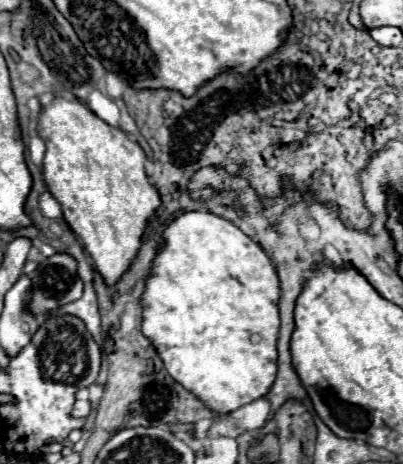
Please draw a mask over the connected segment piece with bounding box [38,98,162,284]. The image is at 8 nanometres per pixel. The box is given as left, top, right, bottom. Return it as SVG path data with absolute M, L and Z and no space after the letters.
M54 98L38 114L38 132L46 142L46 156L42 168L48 190L60 202L64 220L82 240L84 250L94 260L94 268L100 272L100 276L104 276L104 280L108 280L108 284L116 284L116 280L124 276L124 268L128 268L128 264L136 260L144 228L152 218L152 212L156 212L156 208L162 204L160 192L156 192L156 186L148 182L144 150L122 130L102 122L78 100Z

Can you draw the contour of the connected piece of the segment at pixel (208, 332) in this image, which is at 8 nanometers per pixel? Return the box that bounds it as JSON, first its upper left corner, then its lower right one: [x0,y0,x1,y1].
[142,212,280,414]

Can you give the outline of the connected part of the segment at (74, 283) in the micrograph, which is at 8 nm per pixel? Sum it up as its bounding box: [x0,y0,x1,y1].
[30,254,82,314]

